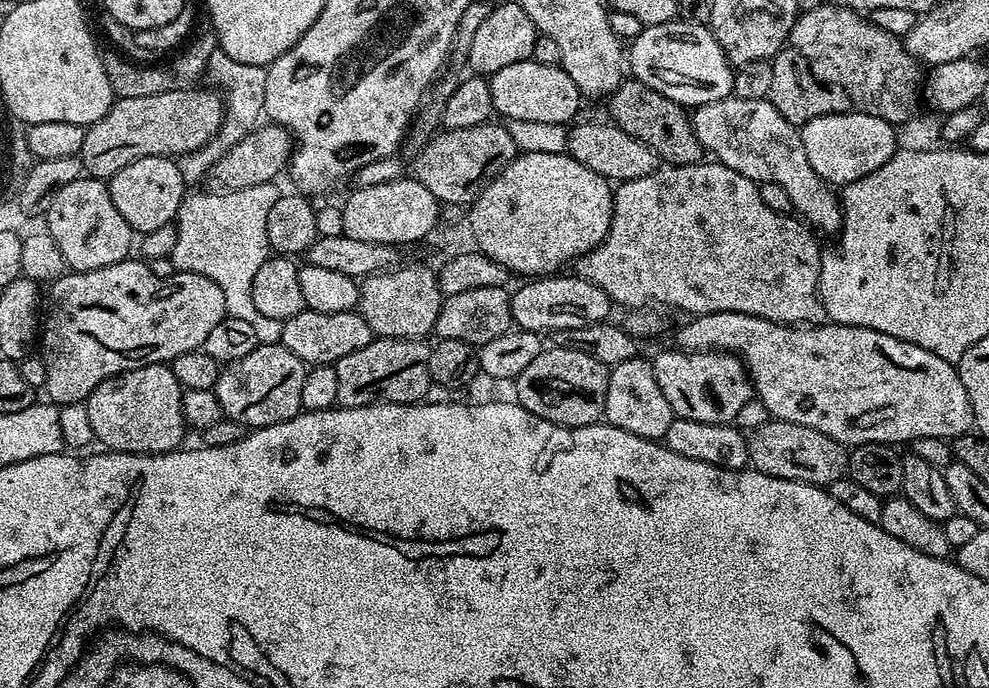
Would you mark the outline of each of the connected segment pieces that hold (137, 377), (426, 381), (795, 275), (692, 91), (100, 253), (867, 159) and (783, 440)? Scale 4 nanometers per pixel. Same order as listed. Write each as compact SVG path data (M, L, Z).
M147 364L106 378L86 401L95 439L114 452L177 451L185 443L184 393L168 364Z
M373 338L370 346L362 346L362 350L354 350L354 354L346 354L346 358L338 358L338 362L334 365L338 374L336 404L341 408L361 408L367 404L414 404L423 401L427 388L434 383L428 365L432 349L424 343L423 339Z
M701 162L698 164L674 164L671 166L661 166L656 171L646 174L646 178L634 178L633 180L626 180L615 185L612 194L612 221L610 222L610 230L606 234L606 238L594 250L590 250L586 255L581 256L579 260L575 261L574 272L575 275L580 276L583 280L594 282L596 286L603 290L609 298L611 298L613 305L620 306L625 304L625 309L628 310L644 310L649 306L656 306L652 304L661 304L664 308L681 308L687 314L699 314L702 312L741 312L742 314L750 314L758 318L766 318L775 324L791 324L793 326L811 326L813 324L825 323L826 317L824 315L824 304L820 300L820 262L822 259L822 251L820 252L820 244L815 240L813 229L807 223L801 222L795 215L784 214L770 210L770 206L766 206L766 202L762 202L762 194L760 193L760 185L755 180L746 178L742 174L738 174L738 170L730 170L727 166L719 162Z
M677 18L665 24L641 27L627 49L626 64L631 75L650 86L650 90L658 90L658 94L692 110L706 102L718 102L733 95L733 65L724 57L711 28L693 24L691 20Z
M81 178L64 184L57 192L53 192L47 201L48 225L46 231L54 238L58 250L62 250L62 258L65 265L73 272L89 272L90 270L102 270L102 266L114 266L118 262L129 259L134 248L134 233L126 218L118 214L118 206L108 193L107 183L100 178Z
M855 110L810 118L810 122L799 129L800 141L806 150L806 158L810 158L810 166L814 166L816 173L832 186L854 182L890 162L892 155L898 151L896 132L890 122Z
M775 418L749 435L748 457L755 471L804 484L827 486L845 479L848 454L845 445L830 438L830 434L822 434L822 430L810 430L808 426Z

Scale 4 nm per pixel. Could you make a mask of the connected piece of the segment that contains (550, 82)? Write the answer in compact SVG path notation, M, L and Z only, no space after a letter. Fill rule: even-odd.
M533 59L514 62L514 66L505 66L494 73L490 83L492 107L499 115L500 112L504 115L505 121L525 120L568 126L577 119L576 111L582 103L580 88L574 86L574 78L570 78L560 64L540 64Z

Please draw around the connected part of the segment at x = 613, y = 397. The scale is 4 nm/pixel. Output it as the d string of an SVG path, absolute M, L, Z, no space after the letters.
M638 354L626 362L611 365L603 414L607 423L647 440L659 441L666 430L670 430L673 418L670 402L666 402L666 394L662 394L662 389L658 387L658 378L654 378L651 359L643 360L643 355Z

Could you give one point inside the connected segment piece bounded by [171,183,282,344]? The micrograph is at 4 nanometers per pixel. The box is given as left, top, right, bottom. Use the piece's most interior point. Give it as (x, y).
(222, 235)

